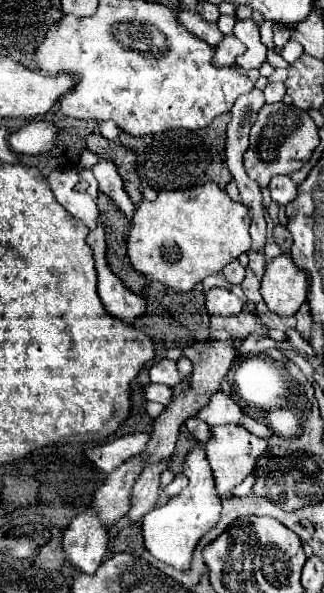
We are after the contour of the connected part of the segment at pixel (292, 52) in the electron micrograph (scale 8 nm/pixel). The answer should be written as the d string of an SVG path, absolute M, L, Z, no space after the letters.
M288 41L288 43L284 45L284 49L282 49L280 55L282 55L282 59L284 59L286 63L292 65L302 53L304 53L304 51L302 51L302 45L300 45L300 43L296 43L296 41Z

